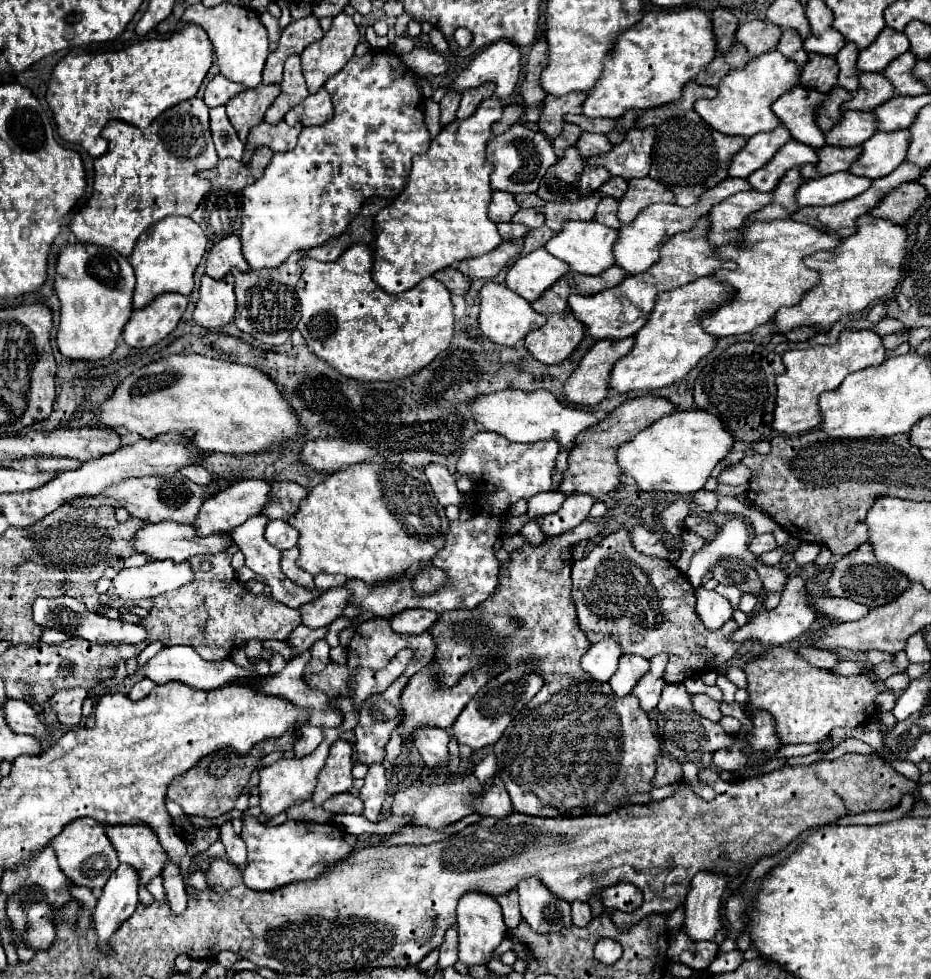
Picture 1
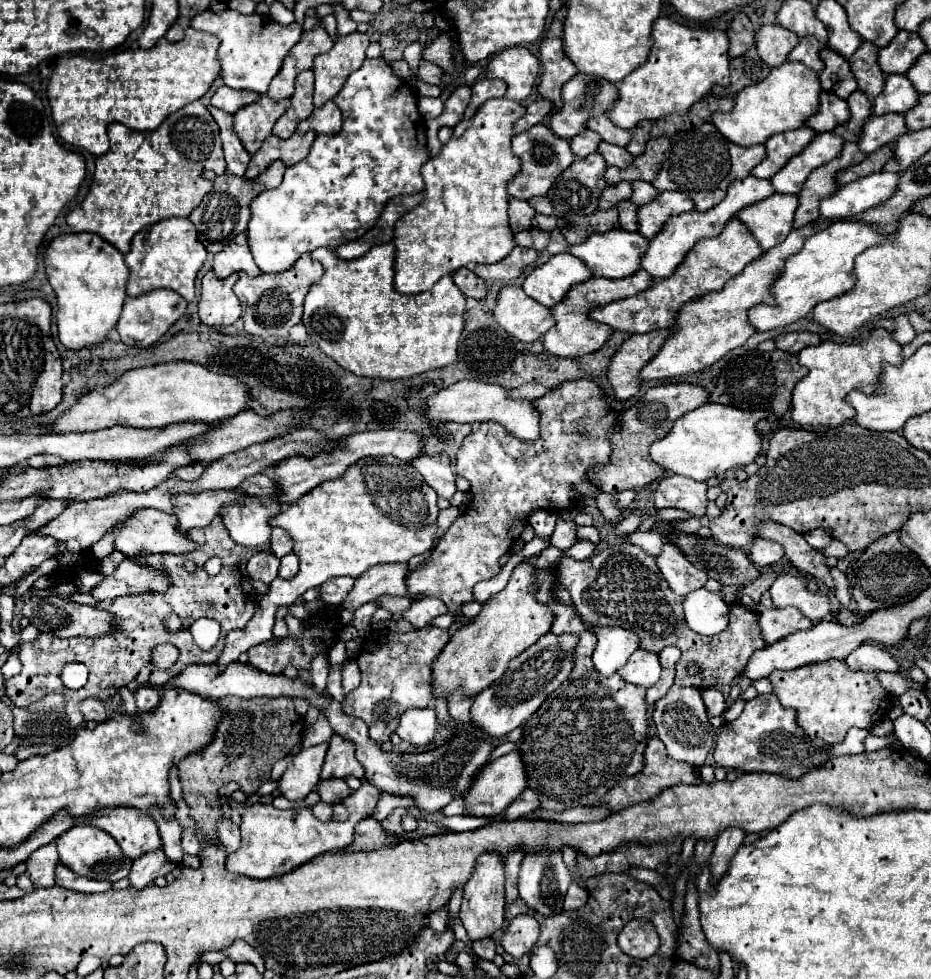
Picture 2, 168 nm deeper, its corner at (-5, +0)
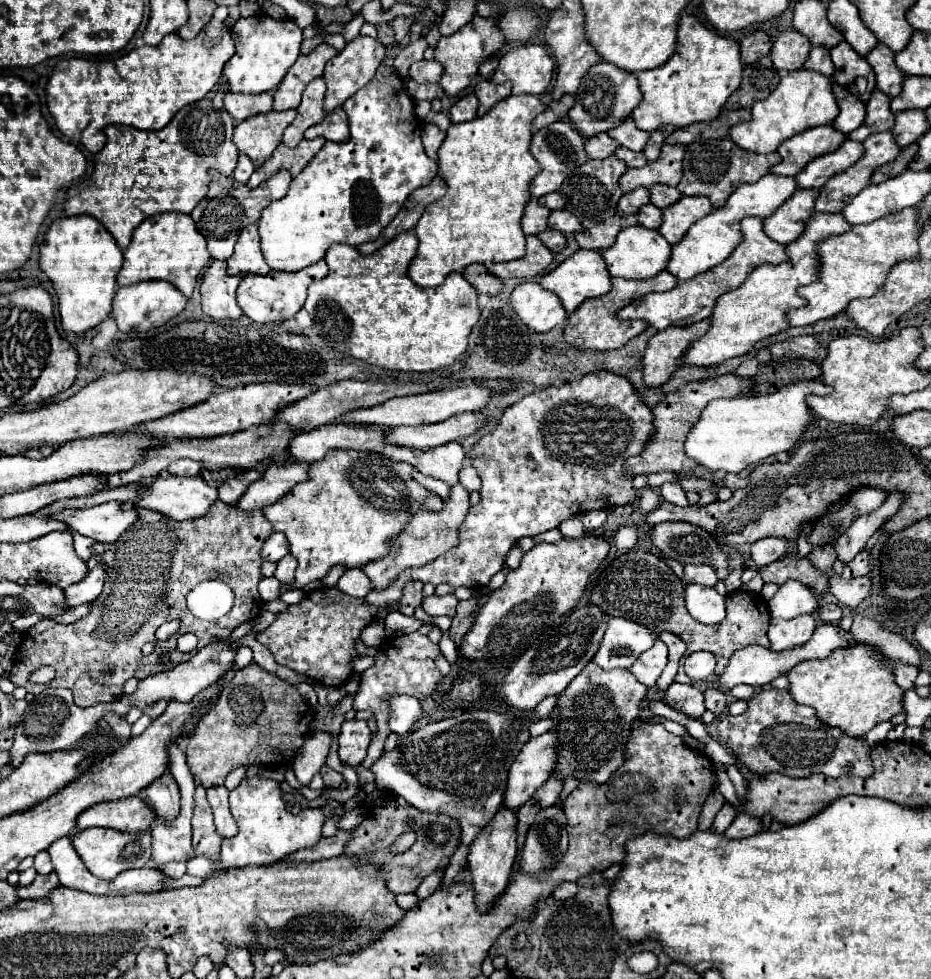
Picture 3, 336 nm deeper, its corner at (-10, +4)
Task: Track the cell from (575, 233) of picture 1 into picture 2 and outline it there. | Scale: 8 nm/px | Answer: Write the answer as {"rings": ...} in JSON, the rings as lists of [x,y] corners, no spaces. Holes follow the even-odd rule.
{"rings":[[[622,228],[610,230],[606,234],[590,234],[584,244],[572,246],[570,252],[578,256],[594,276],[602,278],[626,278],[628,274],[634,274],[634,270],[640,268],[644,250],[648,248],[648,238],[644,238],[640,232],[626,232]]]}

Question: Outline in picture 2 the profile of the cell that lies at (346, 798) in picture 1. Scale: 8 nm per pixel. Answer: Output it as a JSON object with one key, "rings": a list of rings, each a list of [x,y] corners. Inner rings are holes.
{"rings":[[[334,778],[320,780],[316,790],[318,790],[322,802],[326,802],[326,804],[338,804],[338,802],[342,802],[350,794],[350,788],[346,786],[346,782],[338,780],[338,778],[336,780]]]}

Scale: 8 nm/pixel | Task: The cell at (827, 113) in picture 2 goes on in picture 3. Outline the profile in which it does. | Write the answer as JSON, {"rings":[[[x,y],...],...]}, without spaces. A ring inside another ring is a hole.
{"rings":[[[833,86],[833,94],[839,106],[839,114],[831,126],[843,134],[857,130],[865,118],[865,104],[859,102],[853,94],[849,94],[849,90],[841,86]]]}

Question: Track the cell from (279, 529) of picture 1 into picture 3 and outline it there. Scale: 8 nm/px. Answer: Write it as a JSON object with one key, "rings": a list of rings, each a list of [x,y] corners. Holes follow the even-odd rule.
{"rings":[[[275,532],[271,534],[265,544],[263,544],[263,550],[261,550],[261,558],[265,560],[271,560],[271,562],[279,562],[283,556],[289,554],[289,542],[285,538],[285,534],[281,532]]]}

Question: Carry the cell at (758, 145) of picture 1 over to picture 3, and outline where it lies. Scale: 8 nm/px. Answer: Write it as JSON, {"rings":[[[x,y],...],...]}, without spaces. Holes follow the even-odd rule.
{"rings":[[[831,126],[807,128],[807,130],[799,132],[799,134],[787,138],[779,146],[777,152],[781,154],[781,162],[771,168],[771,174],[795,176],[815,156],[837,150],[837,146],[845,138],[847,138],[845,134],[837,134],[837,130],[833,130]]]}

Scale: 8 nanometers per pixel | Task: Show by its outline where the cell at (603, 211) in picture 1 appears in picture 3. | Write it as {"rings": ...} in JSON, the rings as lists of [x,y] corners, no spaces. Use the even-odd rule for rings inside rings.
{"rings":[[[653,204],[641,206],[637,216],[639,216],[639,224],[645,226],[645,228],[657,228],[661,224],[661,210]]]}

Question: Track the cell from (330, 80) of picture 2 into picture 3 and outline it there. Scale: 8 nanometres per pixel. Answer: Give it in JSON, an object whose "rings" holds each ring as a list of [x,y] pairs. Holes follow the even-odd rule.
{"rings":[[[357,36],[353,38],[335,58],[331,58],[325,64],[325,84],[327,84],[327,94],[325,94],[325,112],[329,114],[337,106],[341,106],[349,96],[353,96],[357,90],[361,90],[375,74],[377,66],[381,66],[385,58],[385,46],[371,38],[371,36]]]}

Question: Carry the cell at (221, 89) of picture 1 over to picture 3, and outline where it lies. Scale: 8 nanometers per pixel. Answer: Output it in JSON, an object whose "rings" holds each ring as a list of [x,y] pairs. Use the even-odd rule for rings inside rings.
{"rings":[[[227,92],[223,98],[225,110],[237,120],[245,120],[253,114],[259,112],[269,112],[273,110],[273,94],[265,92],[265,94],[235,94],[235,92]]]}

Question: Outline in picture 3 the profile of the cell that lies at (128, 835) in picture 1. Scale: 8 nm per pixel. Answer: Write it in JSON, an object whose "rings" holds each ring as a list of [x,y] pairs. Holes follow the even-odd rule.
{"rings":[[[139,796],[123,798],[121,802],[101,802],[89,808],[89,814],[77,818],[77,830],[103,826],[115,828],[119,832],[147,832],[155,822],[155,812]]]}

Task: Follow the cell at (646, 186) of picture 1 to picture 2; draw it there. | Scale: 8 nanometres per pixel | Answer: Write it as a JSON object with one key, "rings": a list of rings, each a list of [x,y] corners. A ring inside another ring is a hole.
{"rings":[[[660,192],[656,200],[638,210],[640,234],[654,238],[668,218],[694,210],[694,202],[684,192]]]}

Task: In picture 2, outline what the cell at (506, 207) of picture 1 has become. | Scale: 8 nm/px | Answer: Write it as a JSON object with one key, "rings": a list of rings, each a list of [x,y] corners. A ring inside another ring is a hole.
{"rings":[[[510,200],[510,228],[514,232],[522,232],[522,230],[530,230],[532,228],[532,218],[536,216],[536,210],[532,210],[532,206],[526,200]]]}

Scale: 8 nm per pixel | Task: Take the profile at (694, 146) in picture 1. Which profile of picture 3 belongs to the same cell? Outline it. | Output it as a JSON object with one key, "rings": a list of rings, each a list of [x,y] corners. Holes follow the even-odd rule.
{"rings":[[[729,136],[717,138],[717,140],[697,140],[685,146],[685,158],[683,158],[683,178],[677,186],[677,190],[685,196],[707,196],[713,204],[713,208],[721,208],[729,194],[739,184],[745,182],[757,182],[761,176],[769,172],[769,166],[777,164],[781,158],[777,152],[771,154],[755,154],[749,150],[739,148]]]}

